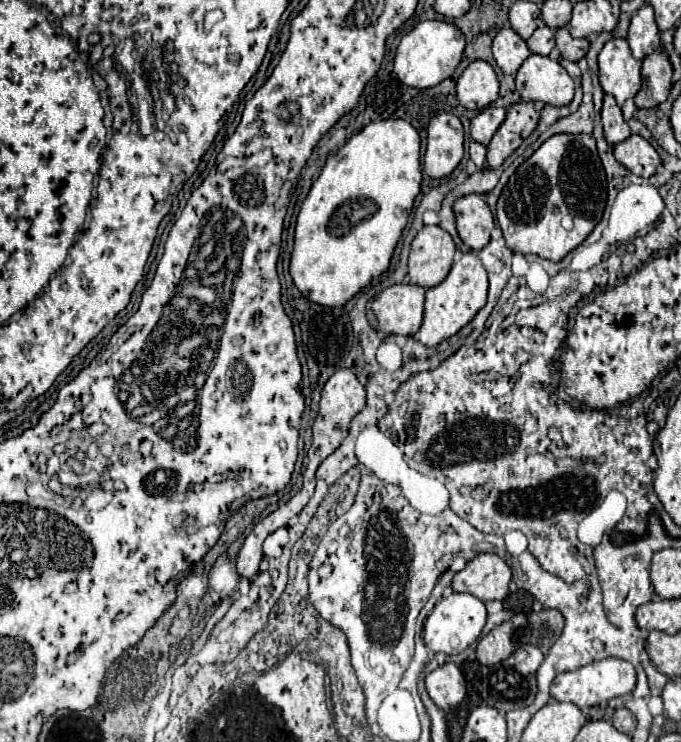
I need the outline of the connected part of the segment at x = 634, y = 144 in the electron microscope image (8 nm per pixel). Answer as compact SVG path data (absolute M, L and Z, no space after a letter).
M632 135L626 141L618 143L614 147L614 155L624 167L628 167L634 175L640 175L644 179L650 179L656 173L656 167L660 165L660 155L640 135Z

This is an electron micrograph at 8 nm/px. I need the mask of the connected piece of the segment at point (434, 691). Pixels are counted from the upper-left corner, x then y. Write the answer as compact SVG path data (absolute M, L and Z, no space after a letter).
M444 663L426 675L426 691L440 709L454 709L466 697L466 681L454 663Z

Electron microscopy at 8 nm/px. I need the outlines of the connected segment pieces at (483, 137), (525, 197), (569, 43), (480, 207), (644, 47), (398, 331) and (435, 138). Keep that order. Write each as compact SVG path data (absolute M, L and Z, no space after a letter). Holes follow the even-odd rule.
M486 107L484 111L480 111L480 115L476 115L472 119L472 125L470 125L472 139L482 143L482 145L488 145L492 135L502 125L504 117L506 117L506 109L504 107Z
M560 133L552 135L510 177L496 205L496 219L508 249L514 253L534 253L548 261L560 261L592 233L602 219L606 197L606 173L594 137ZM566 215L572 215L572 229L562 227L562 217Z
M566 27L556 31L556 47L560 51L560 55L568 61L580 61L586 53L588 53L588 39L576 39L568 33Z
M466 195L454 203L458 235L466 247L480 251L490 241L490 231L494 229L494 217L486 201L480 195Z
M644 5L634 13L630 31L628 31L628 43L630 43L632 55L638 61L642 61L644 57L660 49L660 29L656 27L654 9L650 5Z
M392 285L368 303L368 321L386 335L414 335L424 317L424 293L420 285Z
M436 115L428 125L424 173L432 179L450 175L464 155L464 129L456 115Z

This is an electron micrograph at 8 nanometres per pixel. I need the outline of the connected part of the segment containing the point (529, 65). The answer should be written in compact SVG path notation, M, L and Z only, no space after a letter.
M530 55L516 73L516 89L522 101L544 105L568 105L574 97L574 81L566 69L550 57Z

